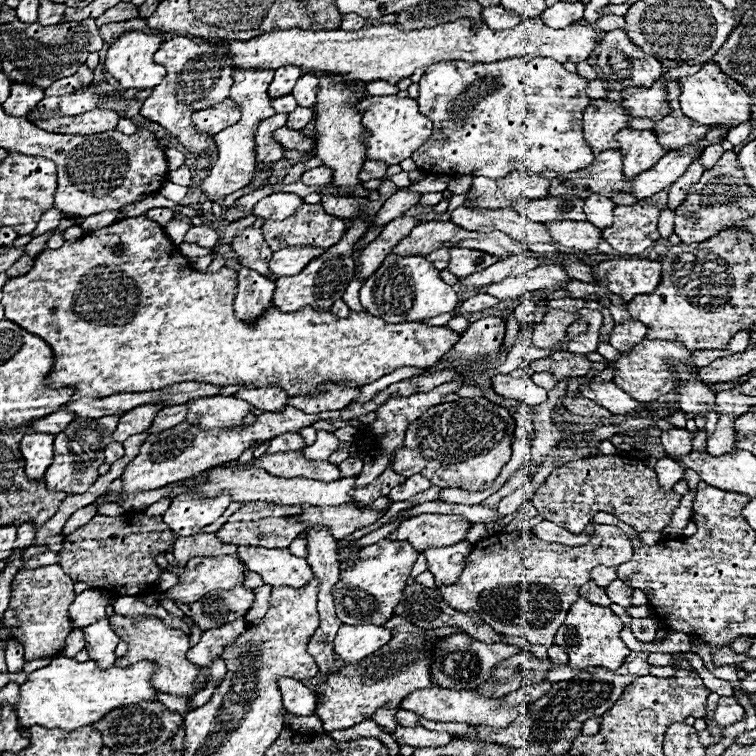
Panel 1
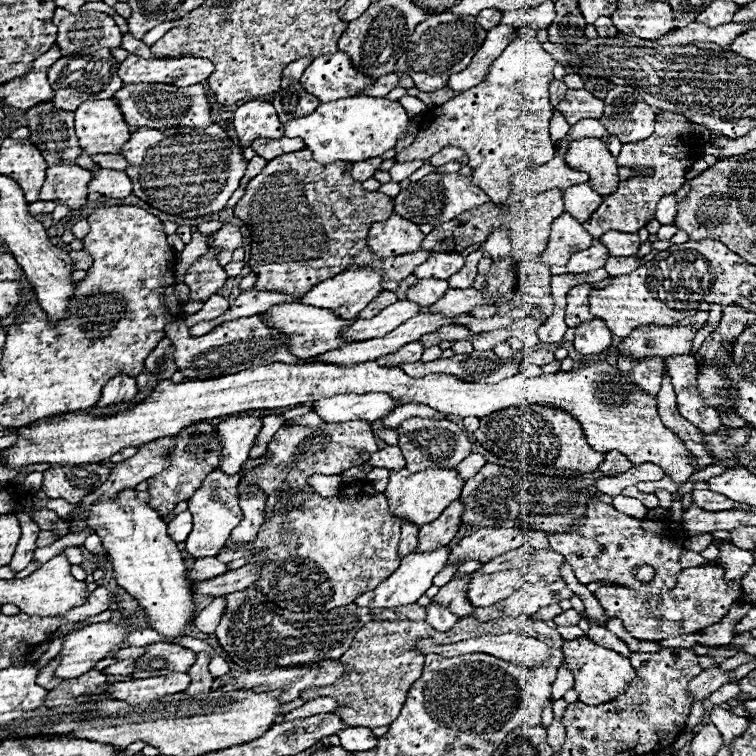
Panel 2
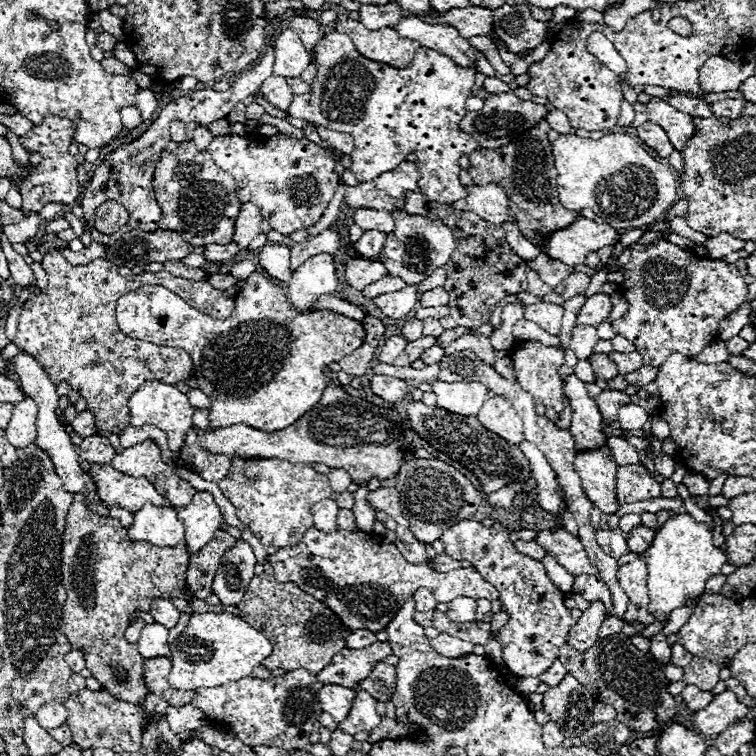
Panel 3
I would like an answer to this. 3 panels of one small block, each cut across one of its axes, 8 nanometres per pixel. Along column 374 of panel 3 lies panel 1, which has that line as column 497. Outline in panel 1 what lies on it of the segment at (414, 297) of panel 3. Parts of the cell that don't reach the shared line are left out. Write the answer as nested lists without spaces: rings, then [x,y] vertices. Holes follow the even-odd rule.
[[[474,294],[466,300],[462,300],[462,306],[458,308],[460,314],[472,314],[472,312],[480,312],[486,308],[494,308],[496,304],[500,304],[500,298],[492,298],[488,294]]]

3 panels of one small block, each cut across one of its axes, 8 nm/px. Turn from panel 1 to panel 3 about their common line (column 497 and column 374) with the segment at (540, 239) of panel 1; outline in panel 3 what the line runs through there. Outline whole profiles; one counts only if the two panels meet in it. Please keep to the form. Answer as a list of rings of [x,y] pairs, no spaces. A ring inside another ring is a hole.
[[[370,208],[356,210],[354,224],[358,224],[362,230],[380,230],[386,234],[394,230],[394,220],[386,210],[370,210]]]

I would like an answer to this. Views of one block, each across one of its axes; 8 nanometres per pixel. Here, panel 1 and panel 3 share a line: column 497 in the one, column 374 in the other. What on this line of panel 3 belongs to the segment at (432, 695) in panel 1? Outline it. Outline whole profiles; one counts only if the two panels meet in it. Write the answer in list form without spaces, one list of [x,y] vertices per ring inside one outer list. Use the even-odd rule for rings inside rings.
[[[360,690],[354,698],[350,714],[346,716],[344,722],[338,724],[338,728],[348,734],[356,734],[356,732],[370,732],[378,724],[380,724],[380,716],[376,712],[376,700],[368,692]]]

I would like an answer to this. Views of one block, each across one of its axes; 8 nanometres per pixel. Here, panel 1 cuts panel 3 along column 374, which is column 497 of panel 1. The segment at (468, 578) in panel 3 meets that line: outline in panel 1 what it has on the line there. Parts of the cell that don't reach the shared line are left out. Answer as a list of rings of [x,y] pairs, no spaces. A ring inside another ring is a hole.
[[[596,524],[596,530],[592,534],[590,544],[580,548],[570,548],[556,542],[544,542],[538,536],[534,536],[530,530],[516,532],[498,532],[494,536],[488,536],[474,544],[474,550],[470,552],[466,560],[466,568],[454,586],[440,586],[444,598],[448,604],[456,610],[472,610],[476,612],[486,624],[490,624],[498,634],[514,634],[526,638],[530,644],[542,644],[552,646],[554,634],[564,622],[564,614],[568,612],[568,606],[578,600],[578,588],[588,582],[588,574],[596,566],[610,566],[616,568],[620,562],[628,562],[632,558],[632,542],[630,538],[620,532],[616,526],[604,526]]]

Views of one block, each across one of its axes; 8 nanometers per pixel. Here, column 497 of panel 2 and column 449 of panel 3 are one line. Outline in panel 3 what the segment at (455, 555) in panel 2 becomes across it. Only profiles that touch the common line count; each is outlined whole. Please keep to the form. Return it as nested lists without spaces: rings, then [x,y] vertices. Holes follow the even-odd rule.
[[[462,520],[444,530],[440,540],[444,542],[444,554],[458,558],[458,562],[468,560],[482,578],[498,588],[502,610],[510,614],[510,620],[496,638],[504,648],[506,666],[518,676],[538,678],[544,674],[558,658],[560,646],[566,642],[570,628],[576,624],[570,610],[564,606],[564,592],[548,580],[544,564],[520,554],[510,542],[510,530],[502,524],[486,528],[476,520]]]

